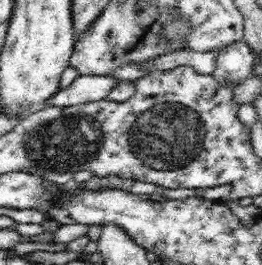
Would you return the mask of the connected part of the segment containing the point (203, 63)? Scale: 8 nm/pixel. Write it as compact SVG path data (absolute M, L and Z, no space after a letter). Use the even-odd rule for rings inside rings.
M183 50L183 52L173 52L173 54L167 54L167 56L159 56L155 60L155 70L171 70L178 66L188 65L199 74L211 75L217 69L216 58L218 52L211 52L211 54L199 54L199 52L189 52L189 50Z

